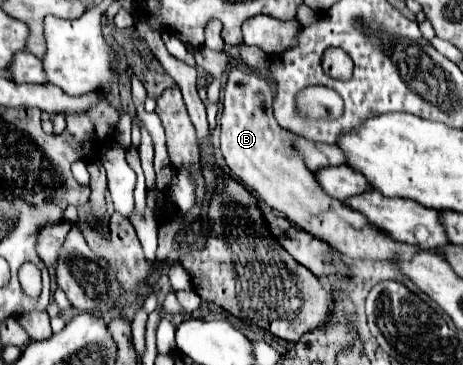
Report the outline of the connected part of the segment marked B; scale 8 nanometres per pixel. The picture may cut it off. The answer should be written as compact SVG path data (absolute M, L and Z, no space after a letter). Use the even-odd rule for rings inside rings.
M238 68L230 70L230 94L224 102L222 112L222 132L220 146L224 160L232 174L254 194L264 200L270 208L282 212L292 224L314 234L324 240L328 246L338 250L344 256L358 260L380 260L380 262L396 262L396 260L412 260L418 252L442 254L438 248L418 248L410 244L398 244L390 240L390 236L382 236L378 228L370 228L366 218L360 212L354 212L342 200L334 200L326 196L322 188L318 188L318 180L314 180L314 172L310 172L294 152L294 132L280 128L272 114L272 88L266 78L258 74L246 74Z

